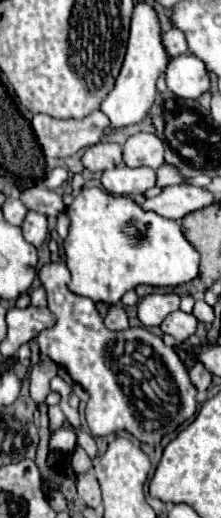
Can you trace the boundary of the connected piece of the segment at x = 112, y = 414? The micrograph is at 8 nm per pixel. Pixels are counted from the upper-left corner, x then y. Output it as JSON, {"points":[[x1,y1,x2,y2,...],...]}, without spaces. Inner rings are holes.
{"points":[[64,262,44,264,38,272,38,278,48,294,48,310,56,316,56,324,52,328,46,328,38,336,40,352,50,356,58,364,64,364,72,380,82,384,84,390,90,394,90,400,86,404,86,422,94,436,114,436,116,432,126,430,138,442,158,446,166,434,176,432,184,422,188,422,196,414,196,388,192,386,178,354,168,348,160,336,148,332,144,326,128,328,122,332,106,330,94,302,90,298,76,296,66,288,70,272]]}

